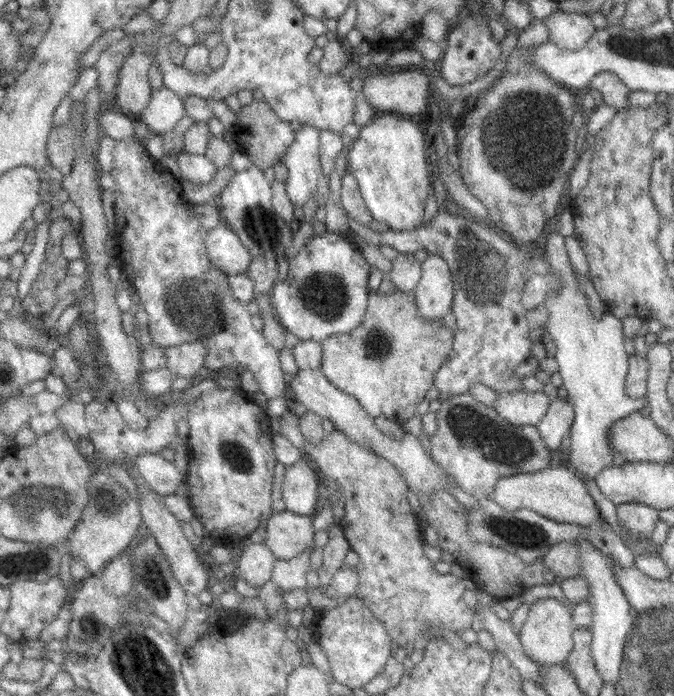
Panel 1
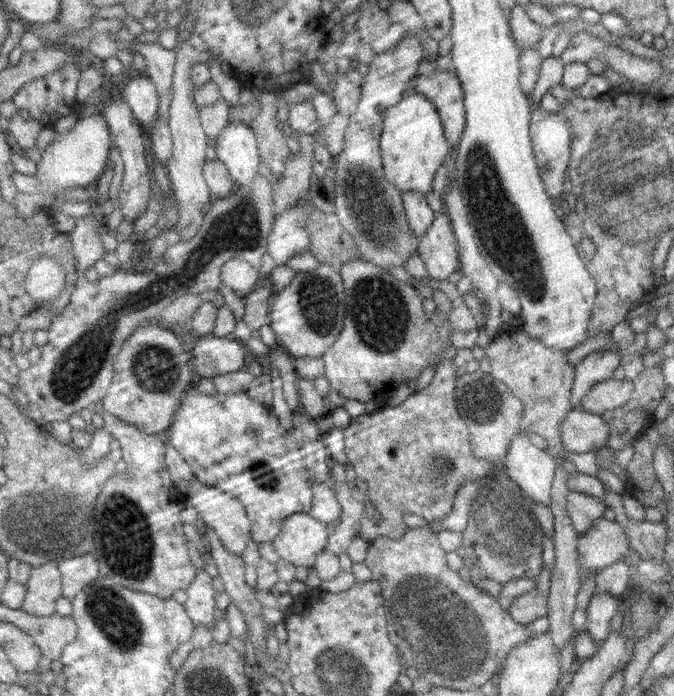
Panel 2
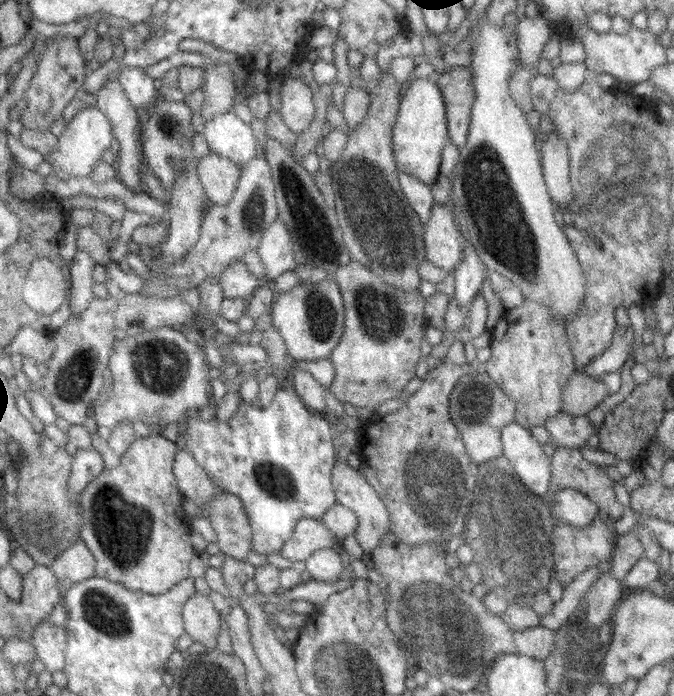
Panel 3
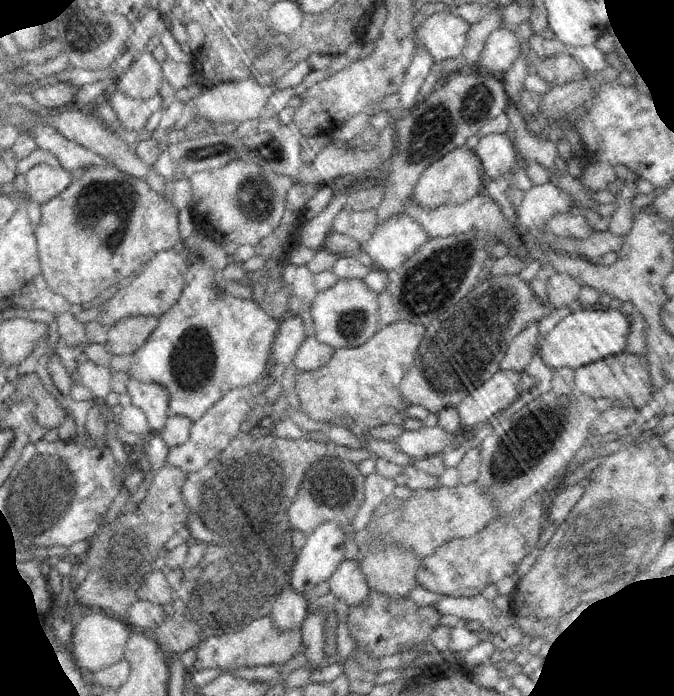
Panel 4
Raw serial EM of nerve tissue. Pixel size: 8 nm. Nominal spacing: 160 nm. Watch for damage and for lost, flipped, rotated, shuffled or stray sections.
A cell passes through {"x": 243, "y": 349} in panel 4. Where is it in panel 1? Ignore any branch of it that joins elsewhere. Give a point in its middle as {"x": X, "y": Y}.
{"x": 230, "y": 443}

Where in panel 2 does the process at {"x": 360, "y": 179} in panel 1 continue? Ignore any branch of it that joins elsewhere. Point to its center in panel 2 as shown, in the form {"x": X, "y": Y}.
{"x": 414, "y": 145}

